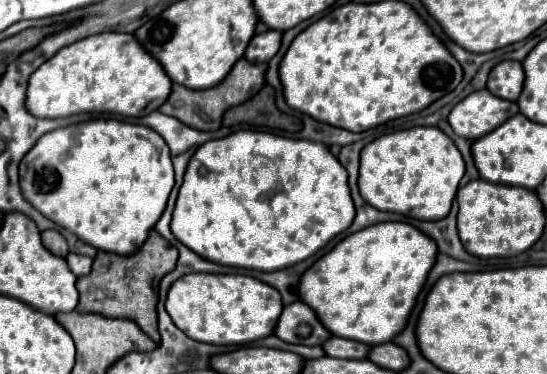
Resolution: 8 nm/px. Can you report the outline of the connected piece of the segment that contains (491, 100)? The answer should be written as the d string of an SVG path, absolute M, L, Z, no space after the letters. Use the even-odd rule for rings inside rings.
M478 90L452 108L448 122L458 136L478 140L514 114L518 114L516 102L502 100L488 90Z

